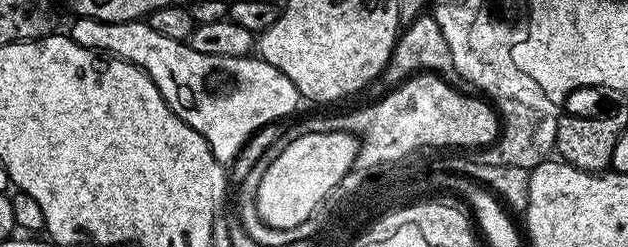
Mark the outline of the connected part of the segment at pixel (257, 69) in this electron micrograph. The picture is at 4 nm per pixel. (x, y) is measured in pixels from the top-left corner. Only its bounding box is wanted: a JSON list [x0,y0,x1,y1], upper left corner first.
[68,17,300,165]

